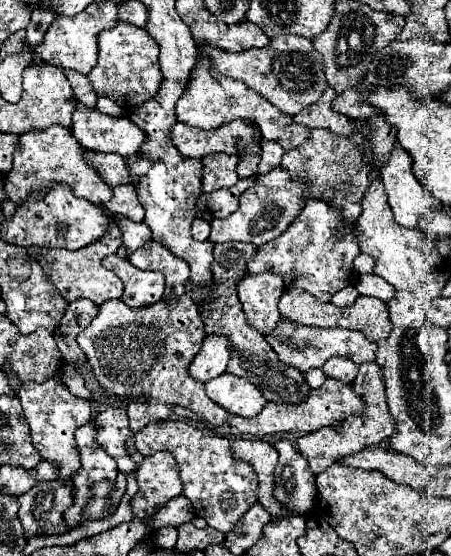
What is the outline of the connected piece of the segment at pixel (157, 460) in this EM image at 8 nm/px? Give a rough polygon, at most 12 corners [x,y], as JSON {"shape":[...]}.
{"shape":[[169,453],[145,457],[135,475],[135,519],[181,495]]}

